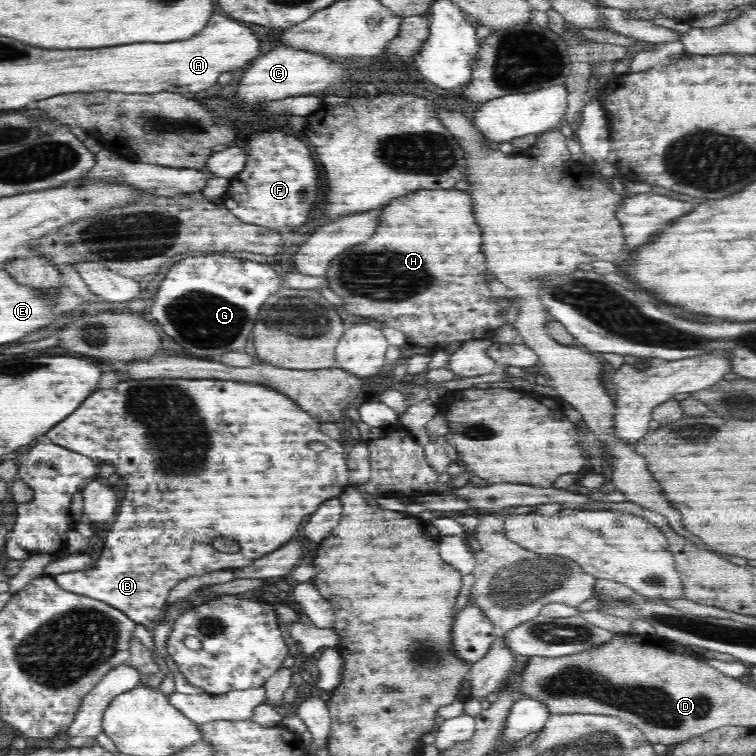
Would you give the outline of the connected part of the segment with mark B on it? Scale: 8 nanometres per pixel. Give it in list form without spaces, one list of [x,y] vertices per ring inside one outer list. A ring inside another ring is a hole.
[[[158,378],[150,379],[129,379],[118,383],[116,388],[96,389],[92,395],[87,396],[85,401],[74,411],[71,412],[64,420],[61,420],[56,426],[52,427],[46,436],[54,444],[67,448],[68,450],[83,454],[92,458],[97,463],[108,462],[118,468],[118,474],[132,474],[136,480],[128,484],[124,500],[120,504],[118,516],[114,520],[110,532],[106,534],[102,552],[94,564],[87,570],[80,572],[64,572],[54,576],[55,582],[68,592],[88,596],[95,600],[118,608],[121,612],[126,613],[135,624],[143,624],[150,628],[156,620],[160,619],[165,613],[167,600],[170,591],[182,580],[188,576],[212,572],[212,570],[226,570],[226,568],[242,568],[248,566],[252,560],[260,558],[262,554],[268,554],[284,546],[280,542],[289,542],[296,534],[296,531],[302,526],[303,520],[308,520],[318,506],[330,498],[338,498],[348,486],[348,467],[346,462],[347,447],[340,440],[333,440],[325,433],[320,431],[320,421],[310,415],[310,413],[298,408],[294,400],[288,396],[276,392],[276,389],[262,386],[262,384],[248,384],[248,382],[232,382],[232,380],[178,380],[178,378]],[[310,442],[322,442],[326,445],[324,452],[312,452],[308,448]],[[216,538],[232,538],[240,544],[240,552],[236,554],[226,554],[218,552],[212,542]]]

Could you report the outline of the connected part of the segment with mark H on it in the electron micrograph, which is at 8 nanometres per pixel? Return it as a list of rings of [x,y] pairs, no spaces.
[[[454,188],[434,190],[434,192],[422,189],[392,199],[390,200],[390,204],[383,206],[384,210],[380,210],[382,212],[380,214],[380,224],[378,224],[374,236],[371,236],[370,240],[366,242],[350,247],[347,251],[342,252],[341,255],[336,256],[335,259],[330,261],[330,268],[326,272],[327,283],[330,290],[333,290],[342,298],[344,312],[356,314],[356,316],[364,316],[364,318],[372,318],[378,324],[381,323],[392,328],[397,328],[408,336],[409,342],[412,345],[426,347],[435,351],[451,342],[460,341],[463,344],[467,340],[490,338],[496,328],[504,326],[506,321],[502,319],[501,313],[511,305],[513,300],[508,296],[494,299],[490,295],[488,283],[482,282],[484,280],[482,272],[486,272],[486,258],[484,258],[482,248],[480,248],[482,246],[482,232],[480,232],[478,224],[474,222],[474,216],[472,216],[473,206],[470,204],[470,200],[471,196],[469,192],[462,192]]]

